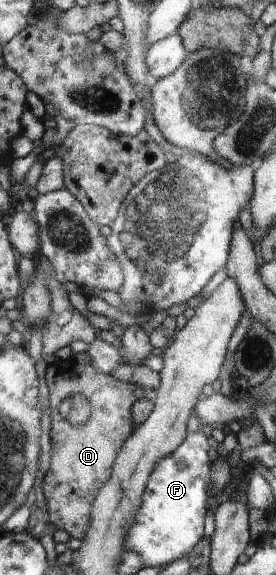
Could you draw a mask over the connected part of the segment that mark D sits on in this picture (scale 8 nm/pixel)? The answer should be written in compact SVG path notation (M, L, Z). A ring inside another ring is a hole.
M56 359L46 368L46 381L50 397L52 445L51 466L44 475L42 486L46 511L52 527L64 529L71 538L85 539L92 519L92 505L101 488L112 477L116 457L131 437L131 405L143 397L143 388L122 382L97 371L91 364L79 364L74 359ZM79 392L91 403L91 416L85 424L72 425L62 419L59 404Z

